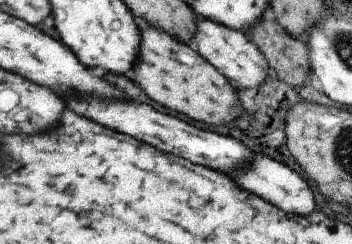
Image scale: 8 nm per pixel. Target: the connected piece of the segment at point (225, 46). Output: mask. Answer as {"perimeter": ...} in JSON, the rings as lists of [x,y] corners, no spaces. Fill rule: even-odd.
{"perimeter":[[[198,18],[192,46],[207,62],[224,74],[237,90],[258,87],[272,76],[263,50],[249,40],[243,31],[223,26],[212,20]]]}

